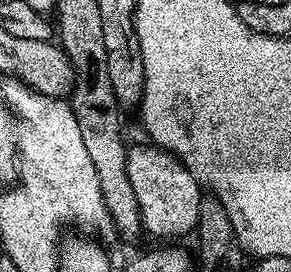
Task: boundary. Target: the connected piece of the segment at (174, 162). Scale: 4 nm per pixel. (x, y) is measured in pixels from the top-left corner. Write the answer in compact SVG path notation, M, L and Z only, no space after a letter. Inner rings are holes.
M154 143L132 144L127 150L127 174L137 195L144 230L155 237L179 237L199 224L199 208L205 200L201 186L187 166L169 149Z

